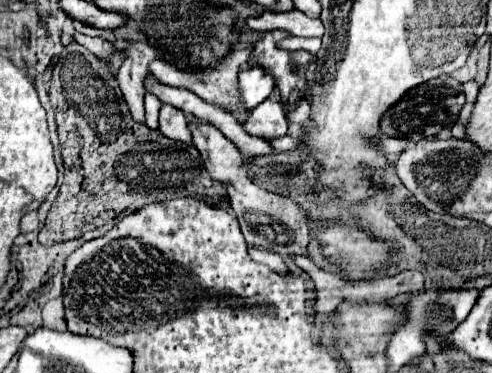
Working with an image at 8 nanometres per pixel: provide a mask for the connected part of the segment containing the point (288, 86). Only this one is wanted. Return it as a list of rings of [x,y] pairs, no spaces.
[[[272,30],[262,34],[254,46],[252,46],[252,54],[250,60],[256,60],[258,66],[262,66],[264,70],[268,70],[276,82],[276,88],[280,92],[280,102],[286,110],[296,108],[296,100],[290,100],[290,94],[294,90],[302,92],[302,98],[306,96],[308,90],[308,66],[314,60],[314,54],[306,52],[306,50],[284,50],[278,46],[280,40],[288,38],[290,34],[286,30]]]

